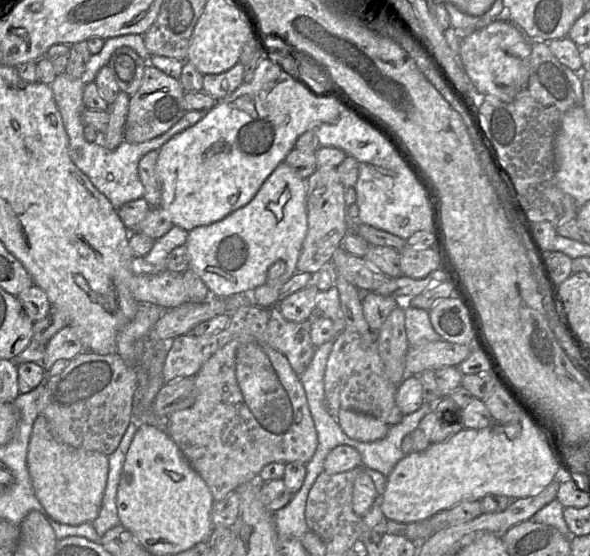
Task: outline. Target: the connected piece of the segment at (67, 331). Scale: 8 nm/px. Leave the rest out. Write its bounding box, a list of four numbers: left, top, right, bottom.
[42,326,85,372]

